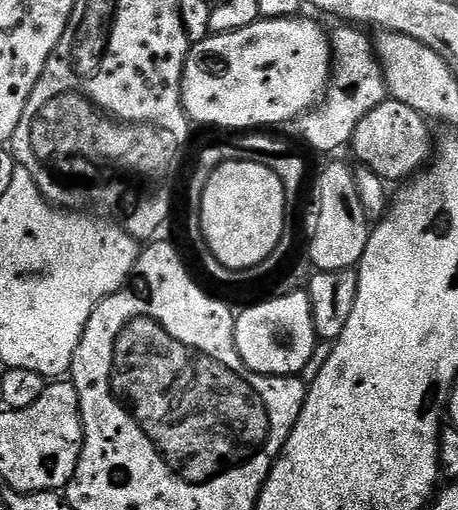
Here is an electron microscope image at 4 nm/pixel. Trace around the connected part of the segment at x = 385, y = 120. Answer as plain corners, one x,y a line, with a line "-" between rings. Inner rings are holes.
387,100
376,104
376,108
356,124
350,146
361,165
379,174
387,183
401,183
415,177
431,161
432,142
430,146
430,130
426,126
429,126
427,119
408,108
408,104

